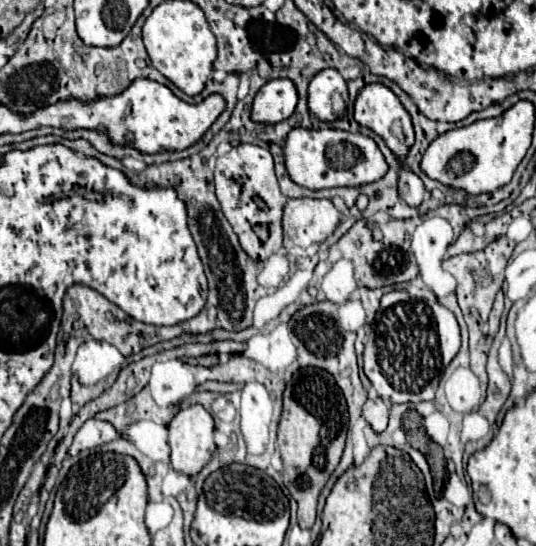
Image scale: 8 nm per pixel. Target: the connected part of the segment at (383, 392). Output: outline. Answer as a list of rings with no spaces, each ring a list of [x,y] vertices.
[[[392,290],[382,296],[372,328],[374,328],[374,336],[364,348],[362,368],[368,380],[372,382],[372,386],[376,388],[378,396],[382,400],[388,400],[390,404],[406,404],[406,402],[418,404],[424,400],[432,400],[444,368],[452,362],[452,358],[460,350],[460,328],[456,316],[440,302],[410,298],[406,296],[406,290]]]

